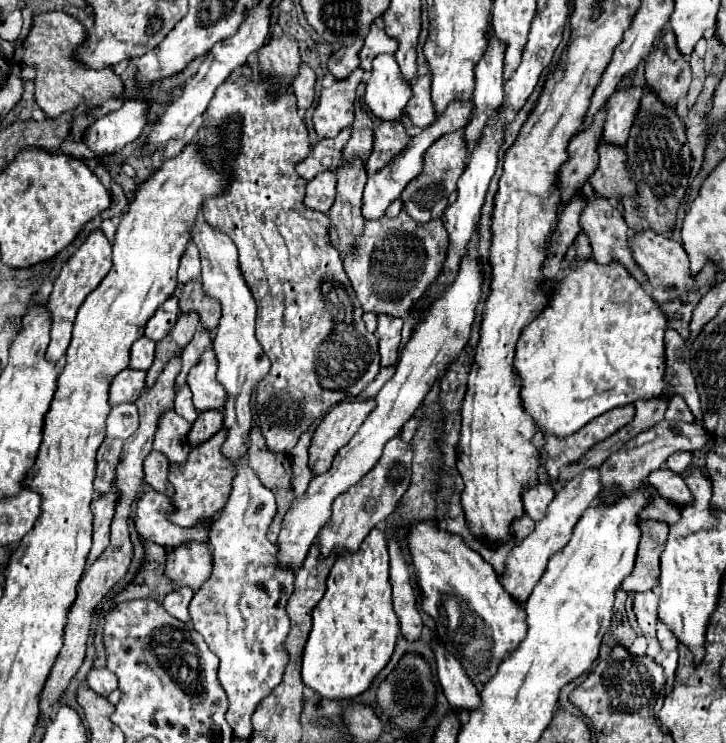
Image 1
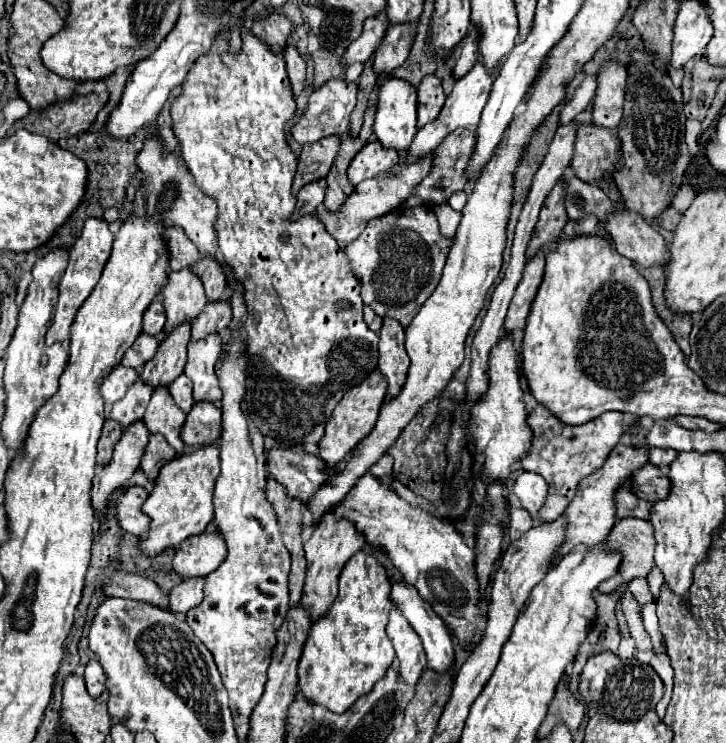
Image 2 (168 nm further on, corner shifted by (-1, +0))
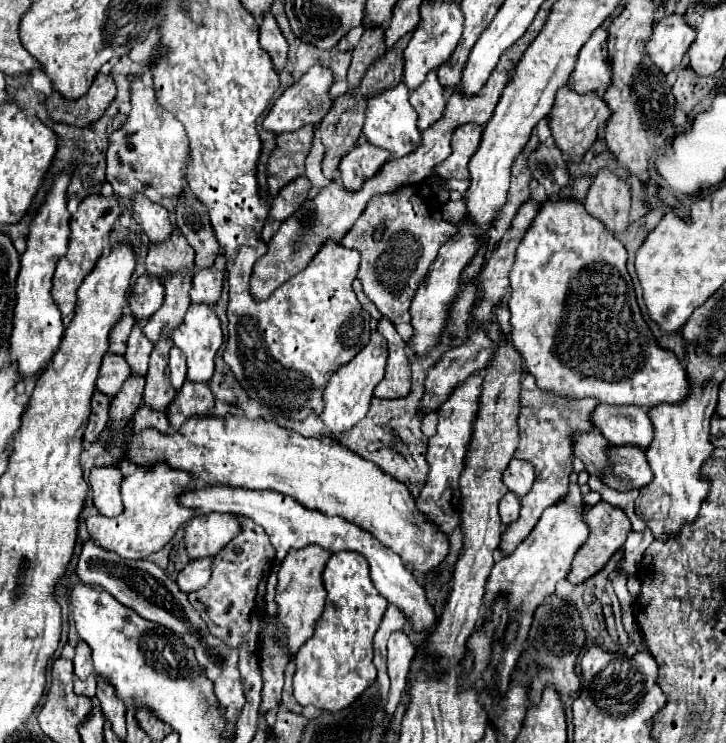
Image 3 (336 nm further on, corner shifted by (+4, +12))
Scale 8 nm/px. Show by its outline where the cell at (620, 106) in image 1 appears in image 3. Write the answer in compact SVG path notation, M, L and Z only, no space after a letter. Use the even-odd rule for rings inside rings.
M598 28L594 36L582 46L578 54L576 68L572 72L572 88L578 94L594 92L598 96L604 96L610 88L612 72L608 62L608 32L604 28Z

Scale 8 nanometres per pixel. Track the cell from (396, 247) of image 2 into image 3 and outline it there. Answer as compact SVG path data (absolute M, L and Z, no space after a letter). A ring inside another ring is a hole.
M422 182L400 188L392 194L374 196L350 232L342 238L342 246L360 252L362 260L358 280L364 286L364 294L384 316L388 316L394 324L400 324L410 322L408 308L416 288L428 274L428 268L436 260L440 246L450 240L454 232L456 226L446 222L440 214L436 194L426 186L426 182ZM382 224L386 226L386 232L380 240L374 240L374 230Z

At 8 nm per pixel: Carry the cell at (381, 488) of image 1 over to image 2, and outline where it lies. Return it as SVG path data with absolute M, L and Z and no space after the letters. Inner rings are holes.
M327 512L321 518L321 522L315 526L315 532L305 542L305 548L307 548L307 572L305 572L305 584L303 584L303 596L301 596L301 606L309 612L311 622L327 616L327 612L331 608L331 602L337 596L337 580L339 580L341 568L363 546L365 546L363 534L349 520L337 520L333 514Z

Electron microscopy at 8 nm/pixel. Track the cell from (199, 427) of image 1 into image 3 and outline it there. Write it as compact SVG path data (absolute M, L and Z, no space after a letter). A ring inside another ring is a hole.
M186 380L184 386L176 392L176 398L172 400L166 412L170 426L174 430L178 430L192 416L210 416L210 414L214 414L214 396L208 384L198 384L190 380Z

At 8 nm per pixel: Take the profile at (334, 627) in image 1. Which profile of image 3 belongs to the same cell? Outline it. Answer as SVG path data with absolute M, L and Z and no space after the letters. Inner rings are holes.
M336 552L328 560L324 588L328 592L326 608L316 622L314 634L294 656L294 698L300 706L312 704L320 710L342 710L374 682L376 666L372 664L372 640L388 602L374 588L366 558L358 552Z

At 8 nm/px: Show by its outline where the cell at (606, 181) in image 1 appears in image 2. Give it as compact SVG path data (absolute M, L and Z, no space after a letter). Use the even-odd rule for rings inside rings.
M581 124L575 134L575 154L569 166L583 182L597 184L619 158L617 132L595 124Z

